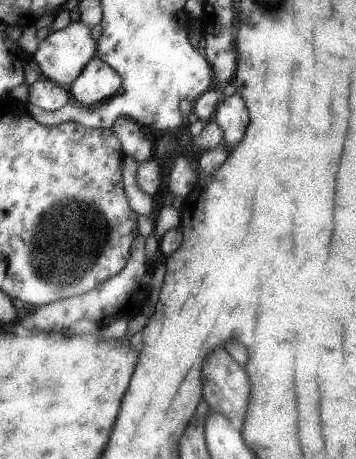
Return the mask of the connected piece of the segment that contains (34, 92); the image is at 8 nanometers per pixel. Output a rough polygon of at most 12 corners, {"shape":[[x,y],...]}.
{"shape":[[39,76],[28,102],[53,112],[72,102],[62,85]]}

